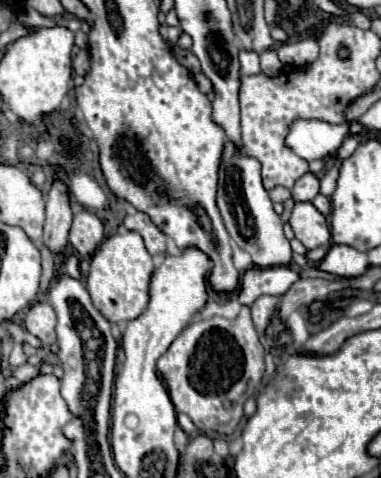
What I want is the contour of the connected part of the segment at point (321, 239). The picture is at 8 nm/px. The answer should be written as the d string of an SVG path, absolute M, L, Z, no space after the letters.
M305 201L305 203L297 203L293 207L289 225L293 227L295 237L307 247L307 249L315 249L319 245L327 247L329 245L329 227L325 217L321 217L321 213L313 207L313 203Z

